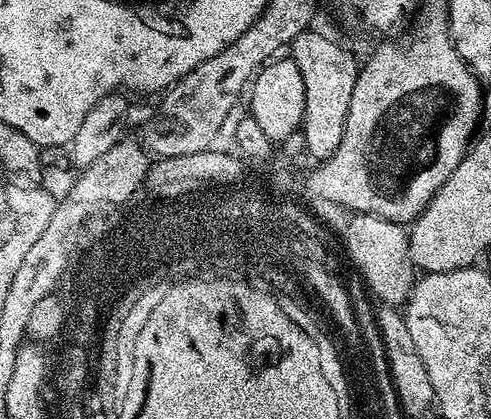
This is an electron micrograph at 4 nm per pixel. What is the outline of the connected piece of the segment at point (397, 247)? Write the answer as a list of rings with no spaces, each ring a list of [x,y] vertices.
[[[354,213],[351,221],[346,225],[346,253],[345,256],[354,260],[356,268],[362,272],[361,280],[365,288],[382,300],[386,307],[398,307],[410,296],[410,290],[414,288],[416,270],[410,258],[410,239],[407,230],[399,222],[389,221],[383,217],[374,217],[370,213]]]

